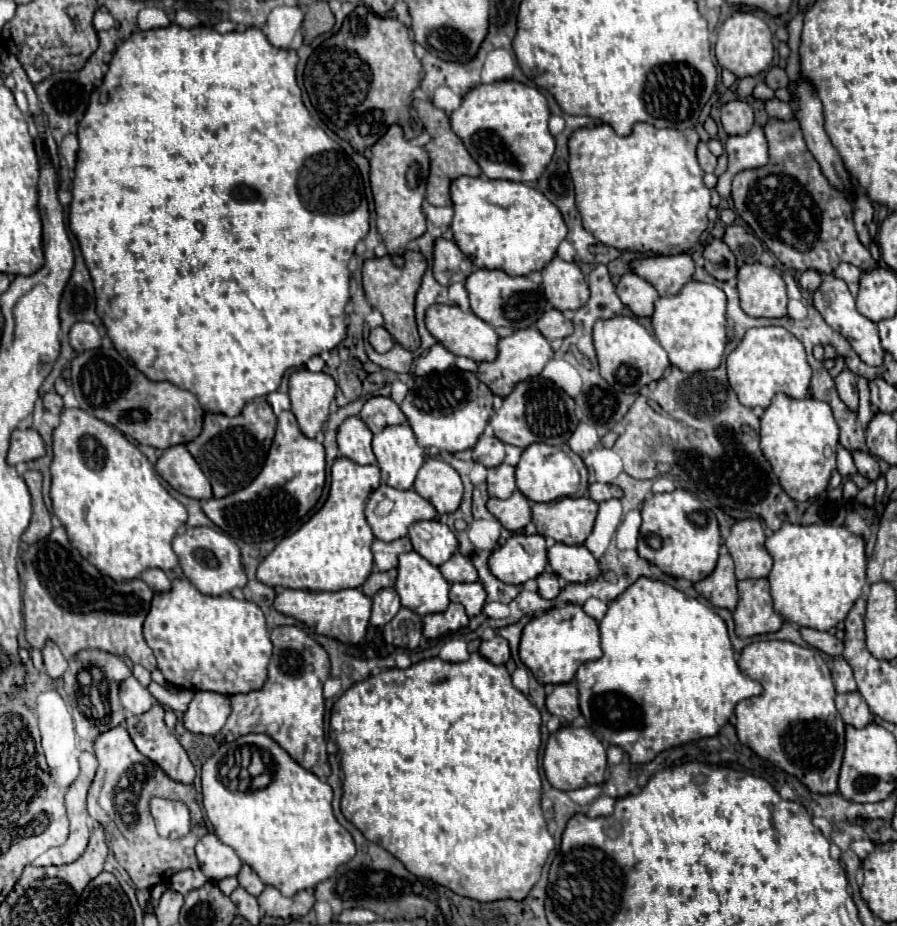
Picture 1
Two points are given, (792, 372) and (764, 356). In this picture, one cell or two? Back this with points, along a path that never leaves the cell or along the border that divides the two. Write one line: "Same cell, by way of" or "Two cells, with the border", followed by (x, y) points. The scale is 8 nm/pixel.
Same cell, by way of (778, 366)

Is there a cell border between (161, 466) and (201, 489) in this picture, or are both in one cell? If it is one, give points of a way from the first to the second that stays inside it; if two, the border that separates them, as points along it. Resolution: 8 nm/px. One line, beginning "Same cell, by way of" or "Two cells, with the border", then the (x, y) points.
Same cell, by way of (180, 478)

